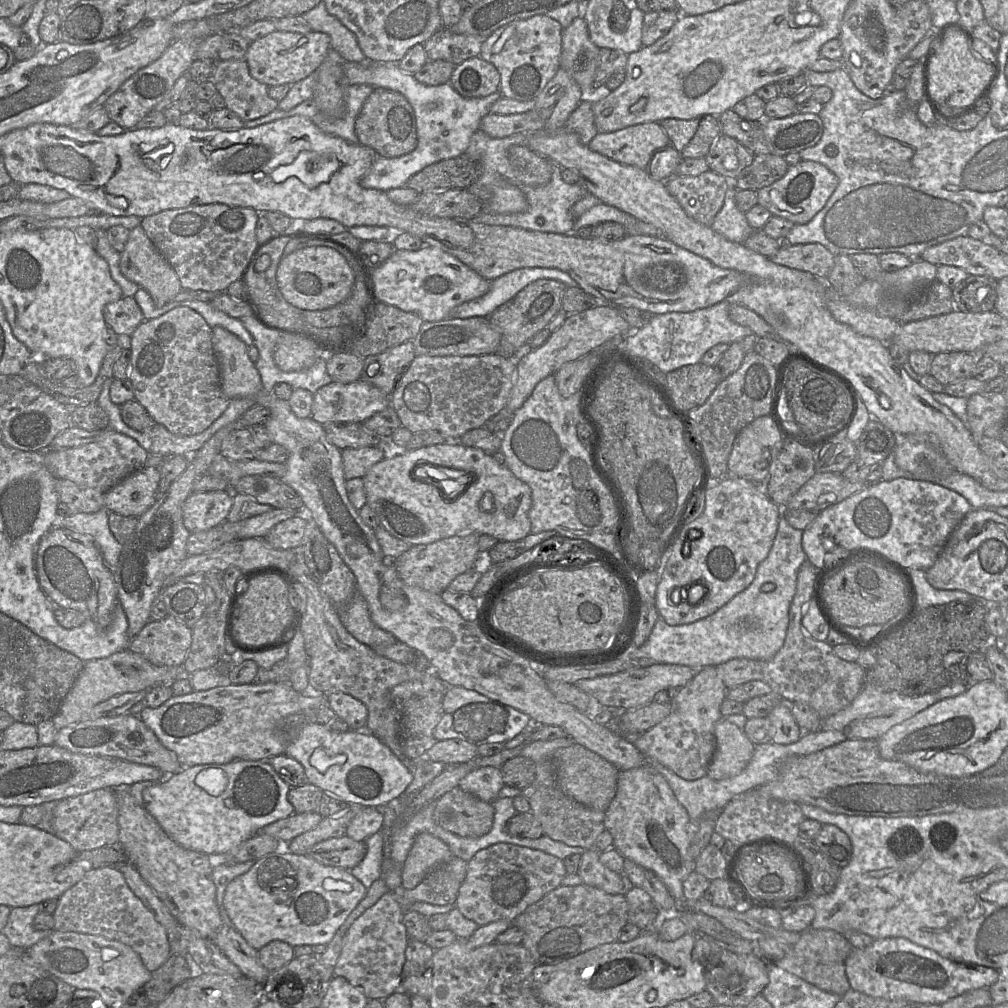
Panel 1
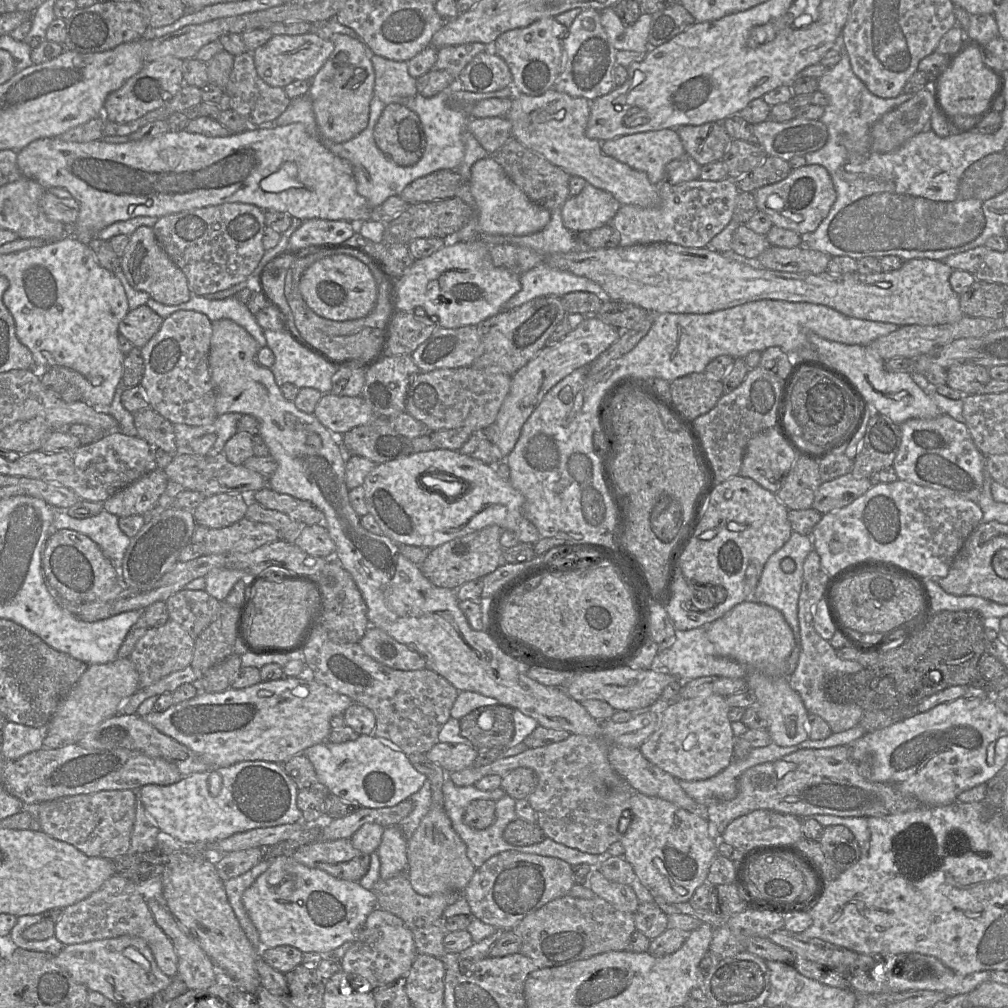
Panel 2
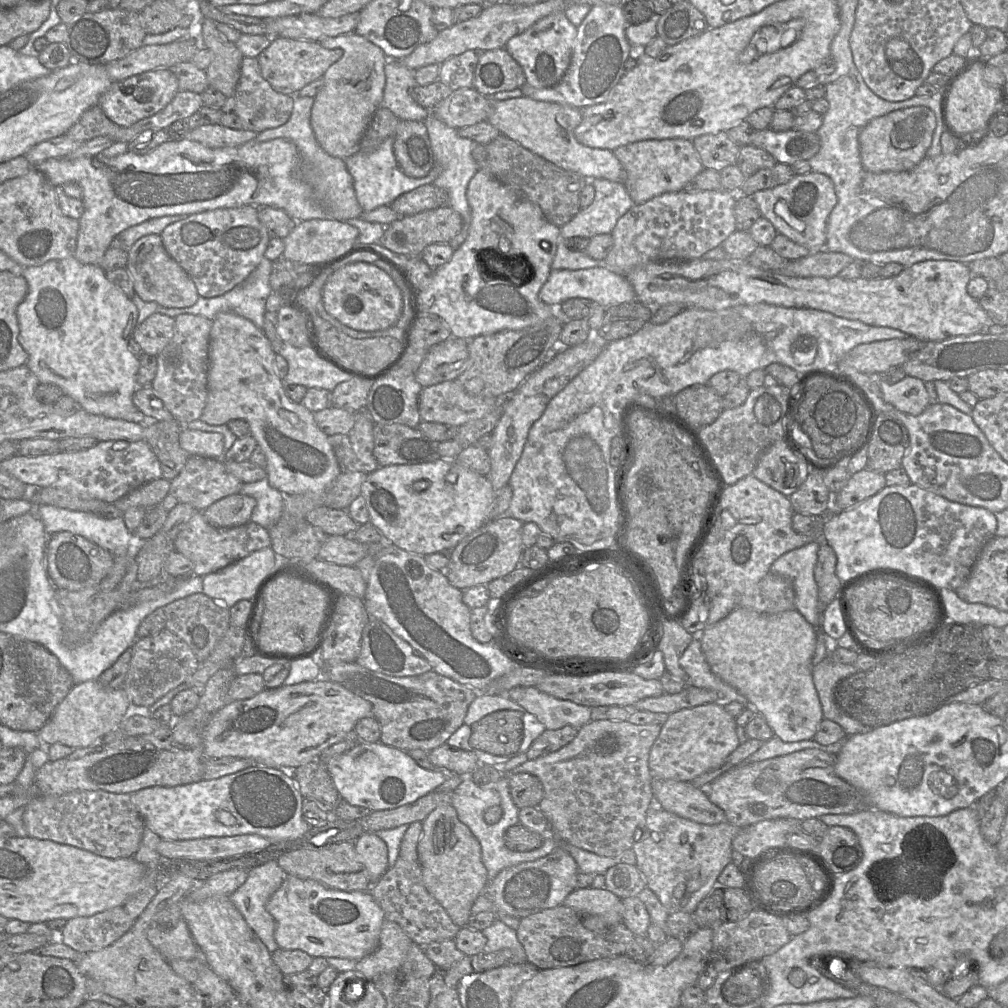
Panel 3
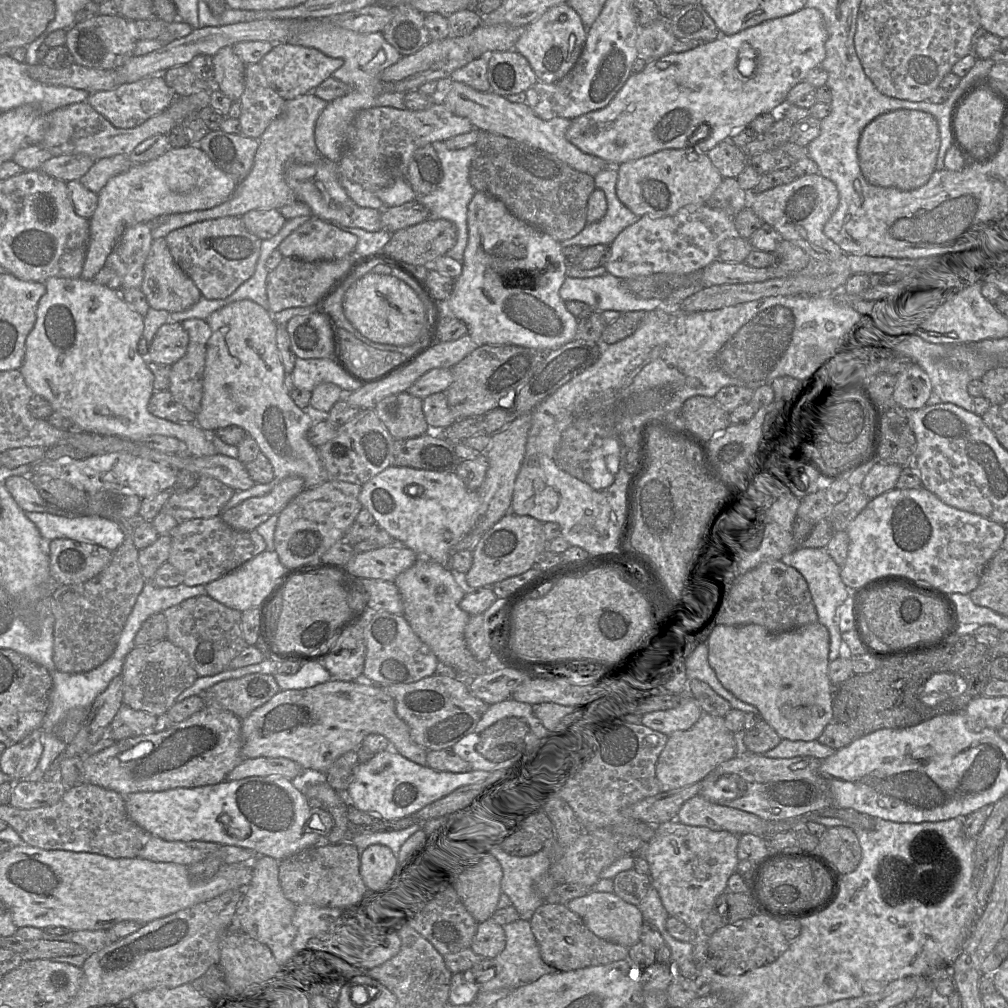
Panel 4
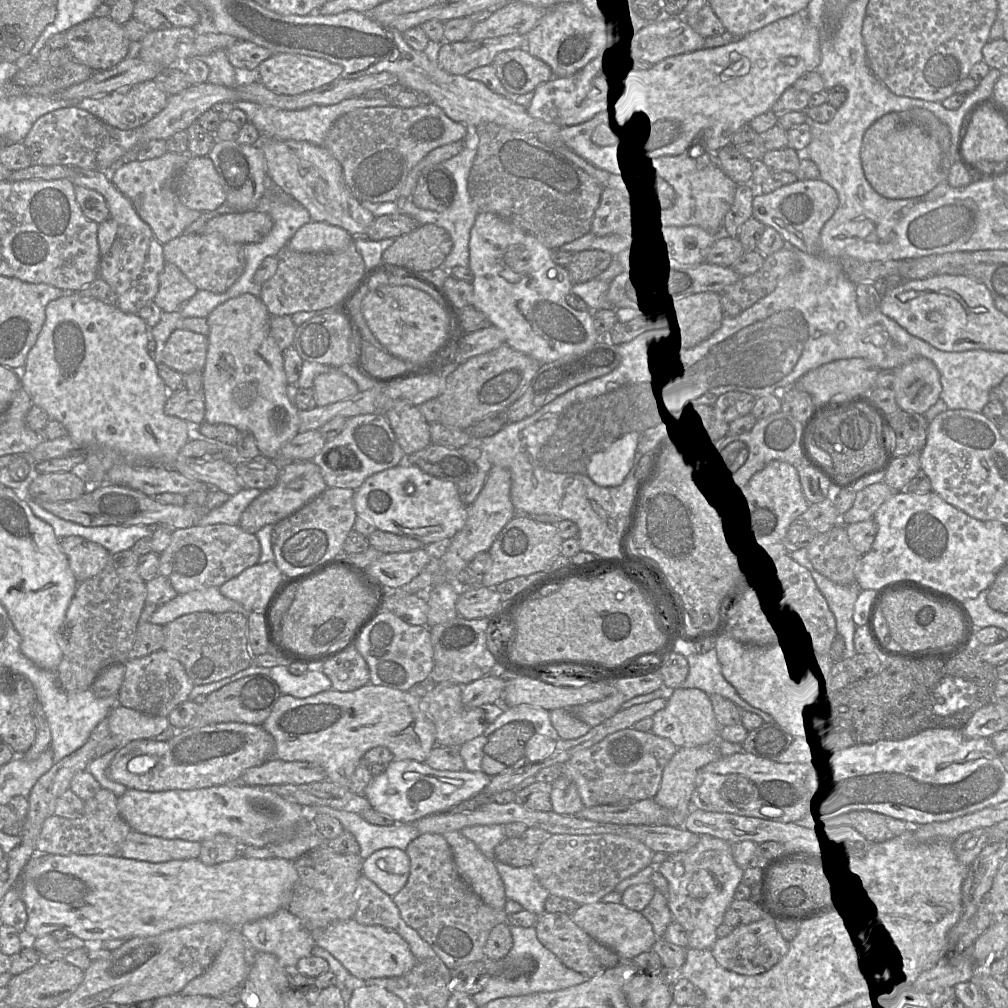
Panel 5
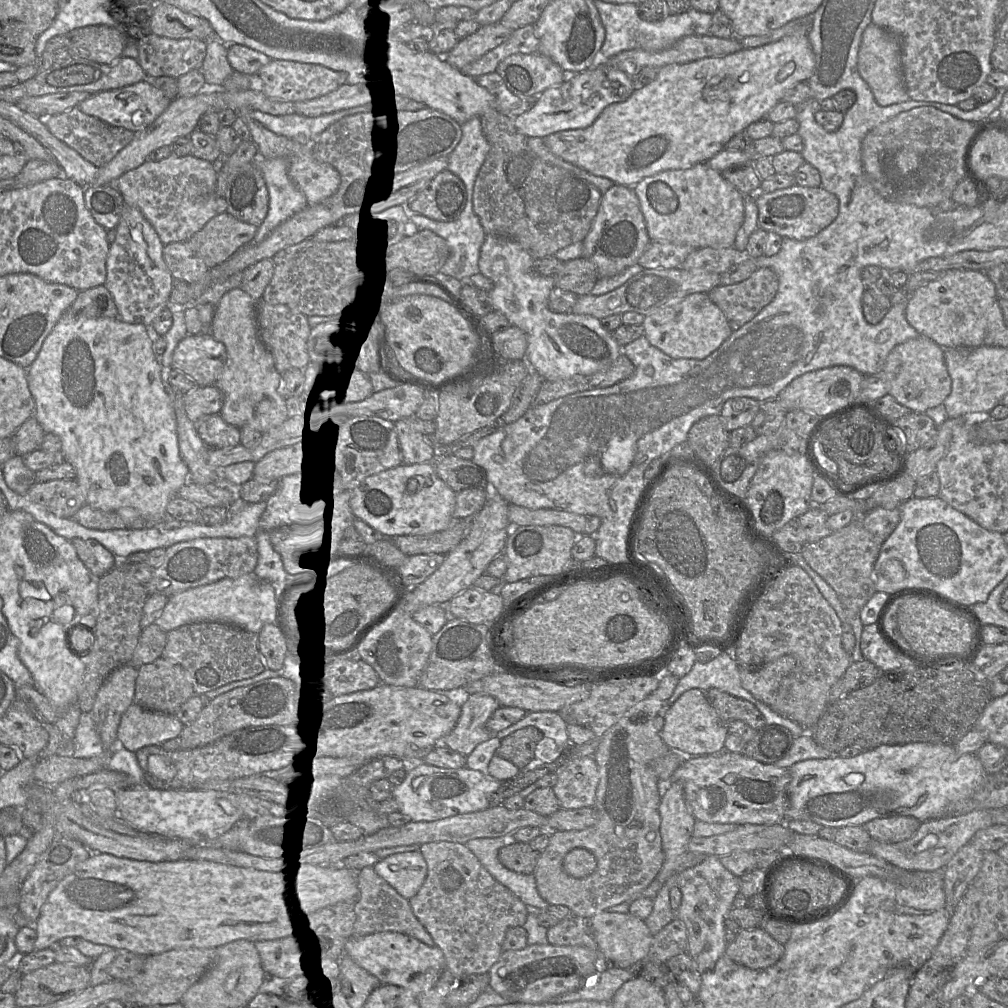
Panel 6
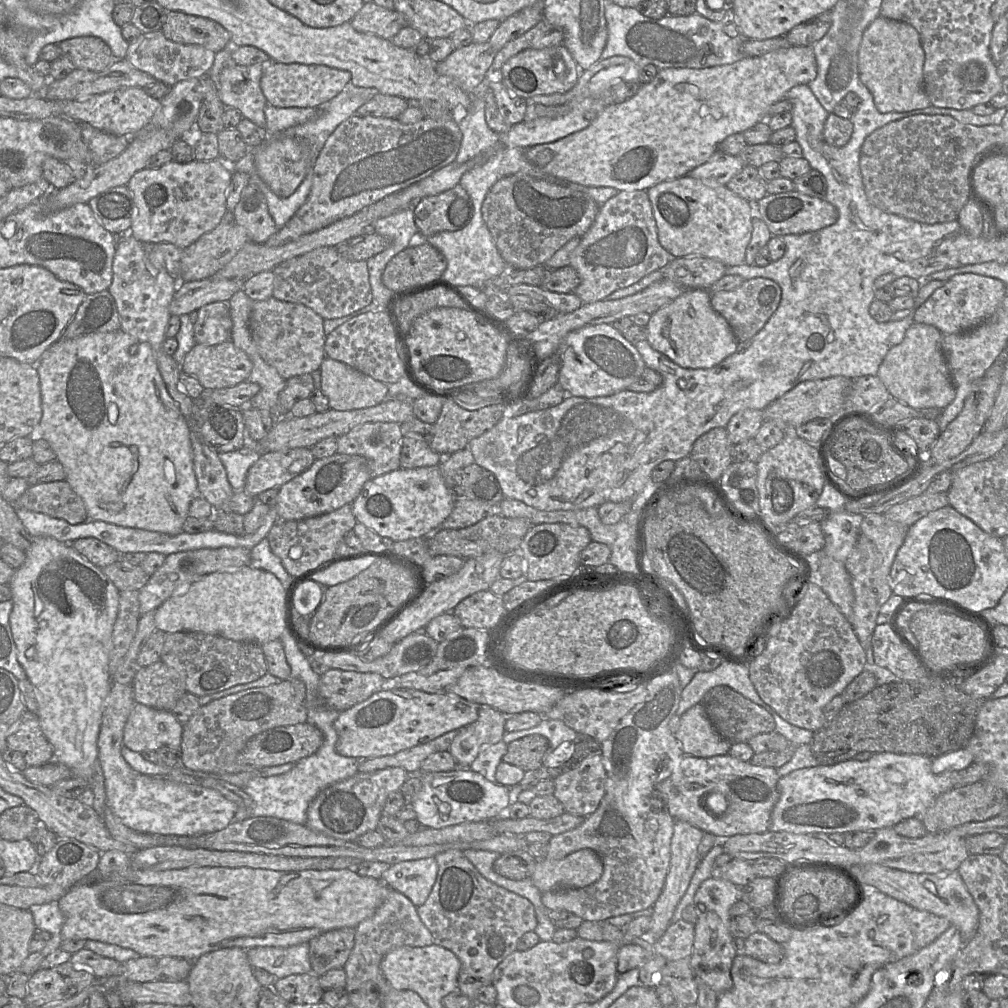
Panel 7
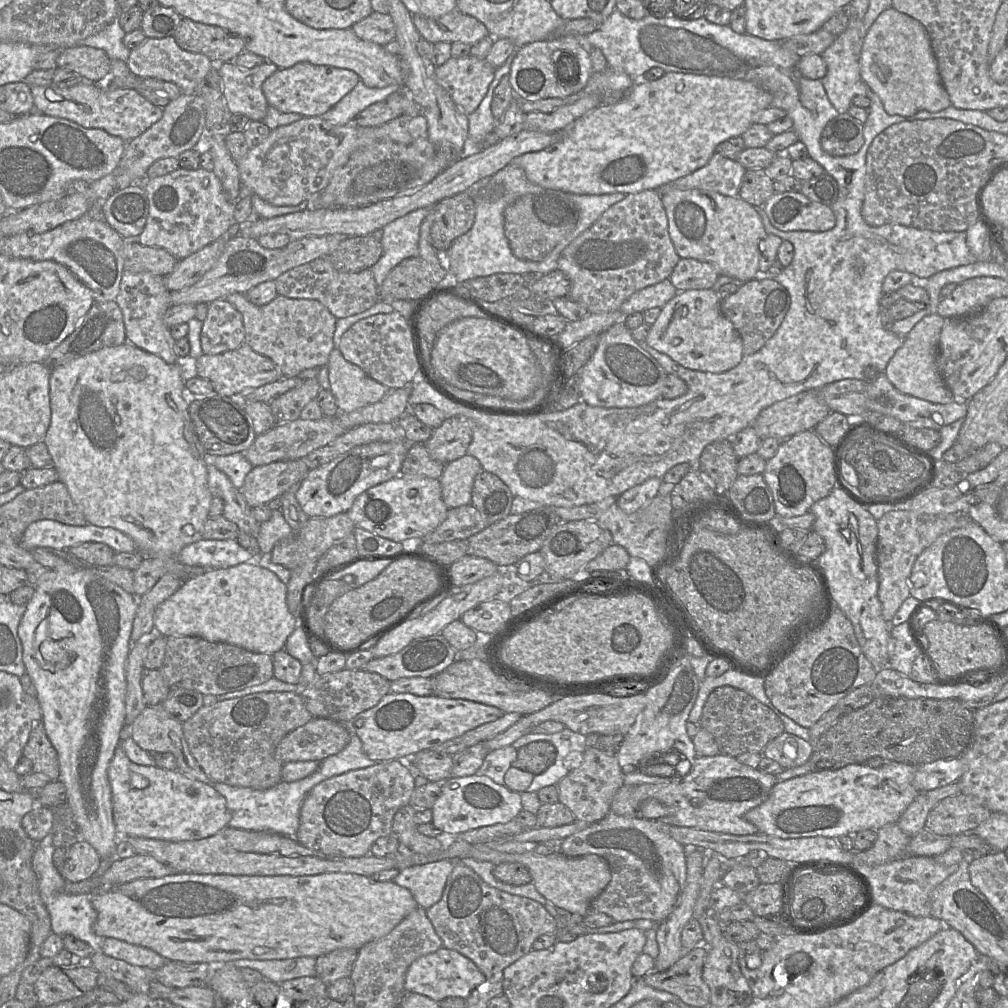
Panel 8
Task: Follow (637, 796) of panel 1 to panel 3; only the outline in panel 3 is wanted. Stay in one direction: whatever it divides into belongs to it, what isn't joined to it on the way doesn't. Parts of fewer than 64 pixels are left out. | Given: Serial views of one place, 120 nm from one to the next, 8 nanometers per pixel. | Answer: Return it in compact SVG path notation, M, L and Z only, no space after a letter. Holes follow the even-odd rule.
M654 805L646 813L645 833L641 840L636 841L632 846L636 855L635 866L642 873L645 885L655 893L668 913L693 914L698 903L708 896L717 884L721 871L731 862L732 841L741 829L728 822L714 825L700 824Z

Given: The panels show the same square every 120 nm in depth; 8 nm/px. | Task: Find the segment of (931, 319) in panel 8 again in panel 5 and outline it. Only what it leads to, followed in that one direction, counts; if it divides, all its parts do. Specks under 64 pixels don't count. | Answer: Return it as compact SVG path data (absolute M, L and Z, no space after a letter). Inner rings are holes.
M917 357L893 369L895 378L891 388L894 391L899 409L923 415L940 398L942 391L940 374L931 360L924 357Z

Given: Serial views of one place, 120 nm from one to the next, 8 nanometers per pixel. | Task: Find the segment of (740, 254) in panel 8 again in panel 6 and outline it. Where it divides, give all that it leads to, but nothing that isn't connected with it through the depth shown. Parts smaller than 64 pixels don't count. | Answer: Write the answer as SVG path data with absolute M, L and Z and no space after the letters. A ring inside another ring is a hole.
M706 162L688 169L666 170L633 186L651 241L704 247L733 247L744 221L745 195Z

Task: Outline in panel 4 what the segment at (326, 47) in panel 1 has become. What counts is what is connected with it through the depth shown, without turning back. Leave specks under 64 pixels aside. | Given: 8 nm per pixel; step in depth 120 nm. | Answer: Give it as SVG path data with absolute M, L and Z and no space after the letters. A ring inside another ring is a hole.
M282 43L273 48L259 62L268 85L283 99L290 100L312 92L343 65L340 58L330 58L314 48Z

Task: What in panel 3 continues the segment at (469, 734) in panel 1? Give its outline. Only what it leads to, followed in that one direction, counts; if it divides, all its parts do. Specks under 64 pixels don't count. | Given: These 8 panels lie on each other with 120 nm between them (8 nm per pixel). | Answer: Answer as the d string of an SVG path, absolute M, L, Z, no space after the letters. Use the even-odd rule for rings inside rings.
M502 709L485 715L470 726L470 745L497 756L519 753L523 740L523 713Z

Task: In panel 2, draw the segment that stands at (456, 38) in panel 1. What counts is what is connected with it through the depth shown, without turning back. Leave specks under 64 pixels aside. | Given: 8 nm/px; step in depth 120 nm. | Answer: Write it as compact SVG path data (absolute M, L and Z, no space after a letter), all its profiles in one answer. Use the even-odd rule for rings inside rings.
M471 42L437 49L435 69L446 70L457 80L465 66L479 53L487 50L481 42Z

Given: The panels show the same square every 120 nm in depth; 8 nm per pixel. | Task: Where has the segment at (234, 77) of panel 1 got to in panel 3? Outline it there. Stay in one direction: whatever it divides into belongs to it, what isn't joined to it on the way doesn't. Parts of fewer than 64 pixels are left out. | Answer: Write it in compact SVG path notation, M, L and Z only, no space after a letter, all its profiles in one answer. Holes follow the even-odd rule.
M243 57L233 97L234 113L241 119L244 129L256 133L285 124L290 119L293 109L293 97L275 91L261 76L257 58Z

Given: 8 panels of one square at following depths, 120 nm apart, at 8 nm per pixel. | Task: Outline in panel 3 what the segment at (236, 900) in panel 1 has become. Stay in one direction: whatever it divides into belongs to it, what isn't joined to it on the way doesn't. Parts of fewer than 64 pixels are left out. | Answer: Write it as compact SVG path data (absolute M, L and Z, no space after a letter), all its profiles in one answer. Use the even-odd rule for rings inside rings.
M286 875L266 910L275 920L275 941L284 950L302 950L312 957L361 960L379 945L384 913L368 891L344 892L321 883Z

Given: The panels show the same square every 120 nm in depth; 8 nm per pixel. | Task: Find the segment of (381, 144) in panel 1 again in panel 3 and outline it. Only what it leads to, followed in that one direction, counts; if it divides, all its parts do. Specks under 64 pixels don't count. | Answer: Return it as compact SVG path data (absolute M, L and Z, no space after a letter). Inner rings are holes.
M400 121L393 136L393 152L408 177L423 178L435 164L429 134L422 121Z

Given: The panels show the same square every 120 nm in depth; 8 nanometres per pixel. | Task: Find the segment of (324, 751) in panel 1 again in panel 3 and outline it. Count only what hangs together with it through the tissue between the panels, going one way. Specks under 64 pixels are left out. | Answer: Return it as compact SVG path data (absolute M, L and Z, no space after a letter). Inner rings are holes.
M362 742L348 752L329 760L327 770L341 798L353 806L372 811L391 810L410 804L439 788L452 773L446 768L436 771L420 767L405 751L387 746L381 742Z

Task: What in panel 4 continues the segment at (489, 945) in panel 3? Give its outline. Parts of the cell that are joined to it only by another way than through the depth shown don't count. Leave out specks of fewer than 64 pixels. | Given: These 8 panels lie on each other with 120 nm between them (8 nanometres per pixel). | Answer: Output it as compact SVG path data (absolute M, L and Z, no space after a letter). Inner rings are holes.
M519 919L502 927L506 936L505 949L494 958L496 965L495 976L485 982L480 987L480 991L513 991L521 986L537 981L543 975L558 971L546 964L541 958L540 950L532 933L530 922Z

